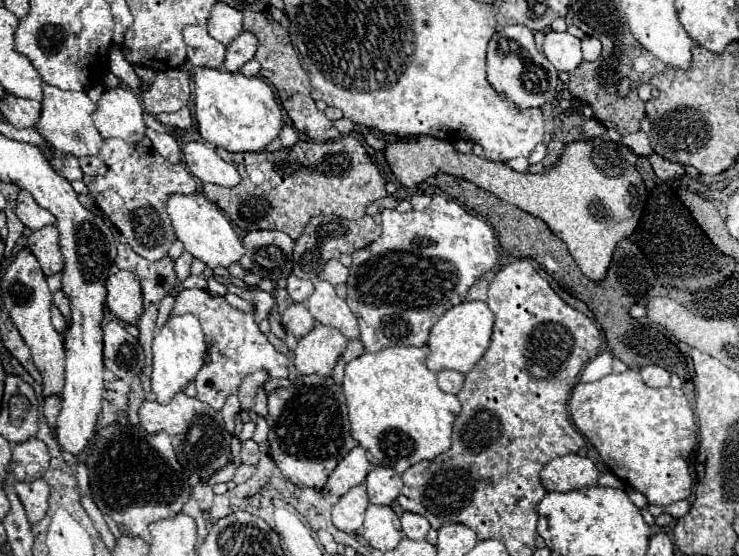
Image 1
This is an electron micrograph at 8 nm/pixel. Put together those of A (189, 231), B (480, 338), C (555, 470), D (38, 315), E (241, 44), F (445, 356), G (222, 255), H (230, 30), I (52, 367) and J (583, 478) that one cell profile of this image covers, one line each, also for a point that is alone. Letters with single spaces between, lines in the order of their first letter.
A G
B F
C J
D I
E
H

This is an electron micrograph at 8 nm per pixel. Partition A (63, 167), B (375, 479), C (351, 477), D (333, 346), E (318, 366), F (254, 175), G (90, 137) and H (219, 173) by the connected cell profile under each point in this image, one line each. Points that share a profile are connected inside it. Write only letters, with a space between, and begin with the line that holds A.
A
B
C
D E
F
G
H

